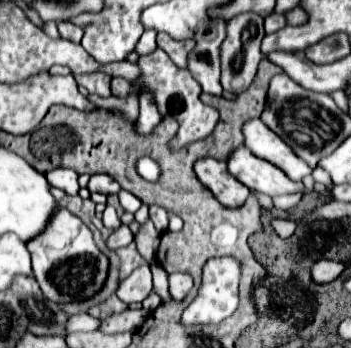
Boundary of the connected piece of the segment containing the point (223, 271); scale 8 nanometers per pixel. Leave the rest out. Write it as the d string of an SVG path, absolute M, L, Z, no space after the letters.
M220 257L220 259L210 259L204 267L202 284L197 297L182 313L182 322L186 327L197 325L218 325L224 319L228 319L240 303L240 277L242 277L242 263L236 257Z

